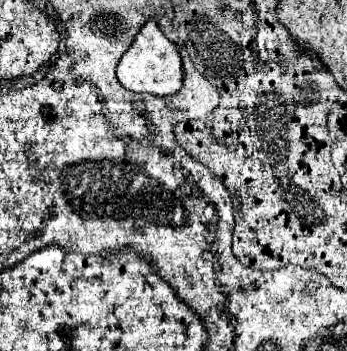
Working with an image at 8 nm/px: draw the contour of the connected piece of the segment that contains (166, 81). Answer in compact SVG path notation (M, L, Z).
M145 22L135 36L129 50L121 56L117 66L117 78L119 82L133 92L149 92L155 96L167 96L175 94L181 88L183 82L183 68L181 68L181 56L171 40L163 36L157 22Z

